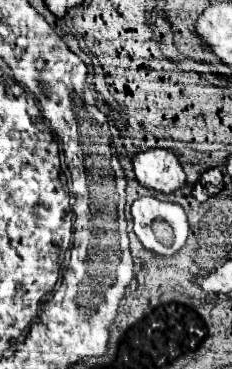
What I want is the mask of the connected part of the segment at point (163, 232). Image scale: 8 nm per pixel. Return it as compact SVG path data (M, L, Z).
M142 196L134 200L132 208L134 232L144 248L160 254L176 254L188 238L188 218L182 206L174 202L162 202L154 196Z

